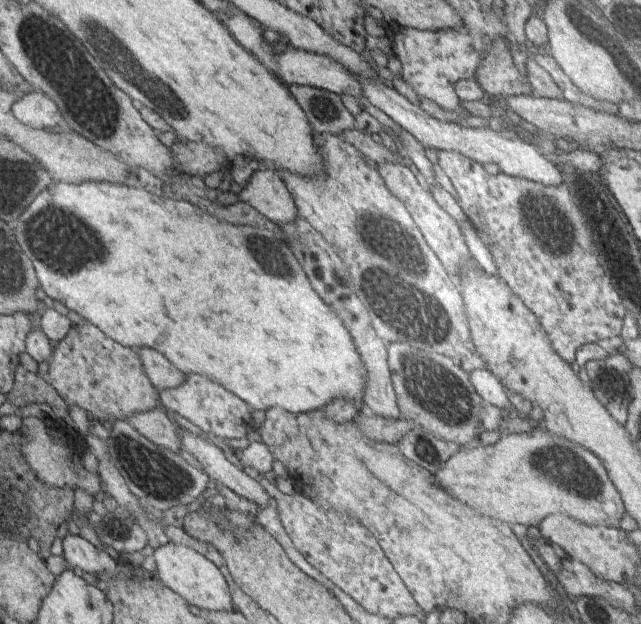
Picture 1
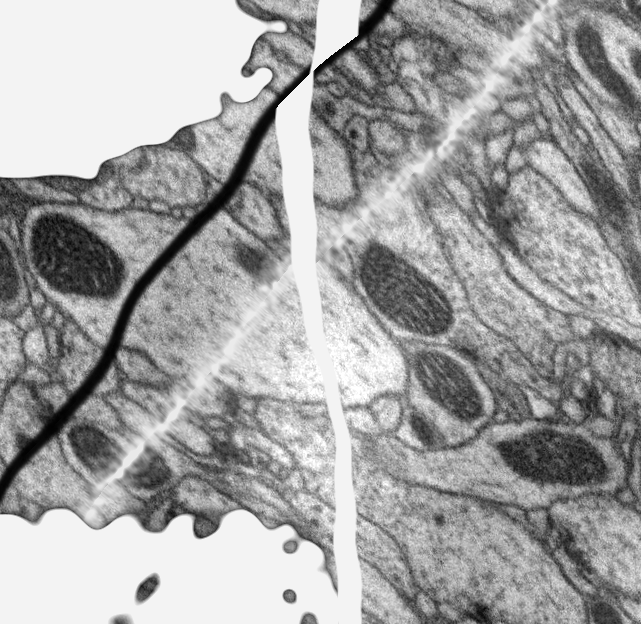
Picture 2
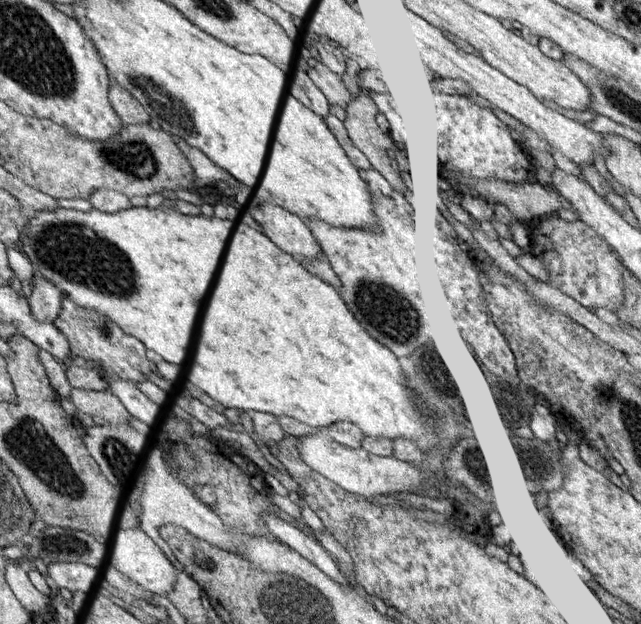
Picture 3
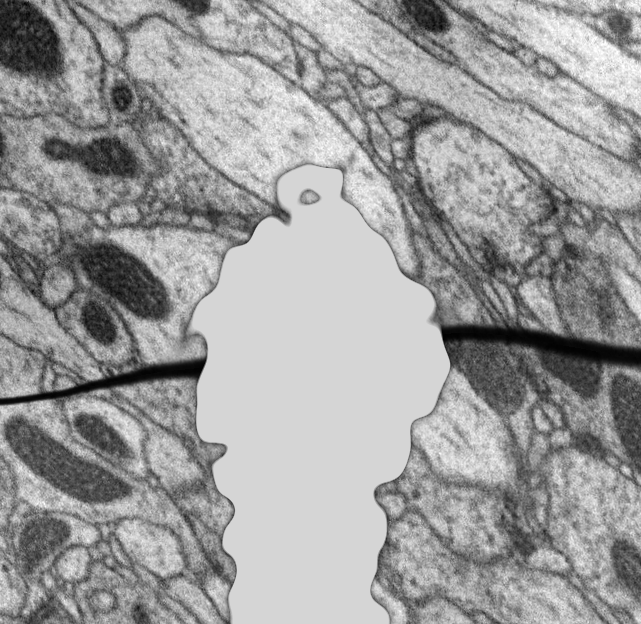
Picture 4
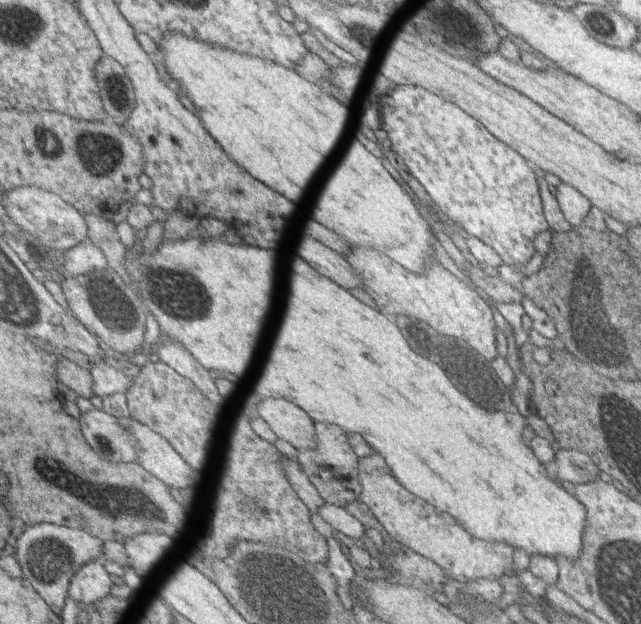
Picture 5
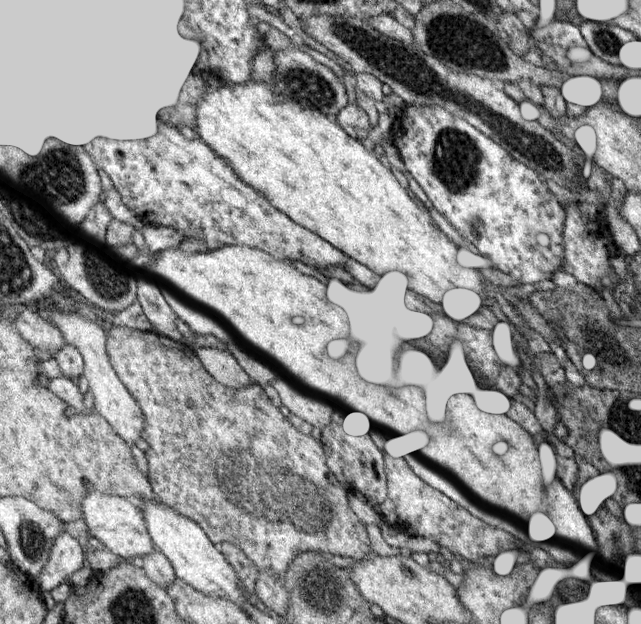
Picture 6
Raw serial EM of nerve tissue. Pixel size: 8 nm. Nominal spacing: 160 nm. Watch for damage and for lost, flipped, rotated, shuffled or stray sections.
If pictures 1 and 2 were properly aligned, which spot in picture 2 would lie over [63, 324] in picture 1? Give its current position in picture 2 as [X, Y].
[61, 341]

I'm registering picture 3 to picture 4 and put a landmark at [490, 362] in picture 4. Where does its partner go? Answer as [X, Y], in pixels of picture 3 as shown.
[499, 379]

